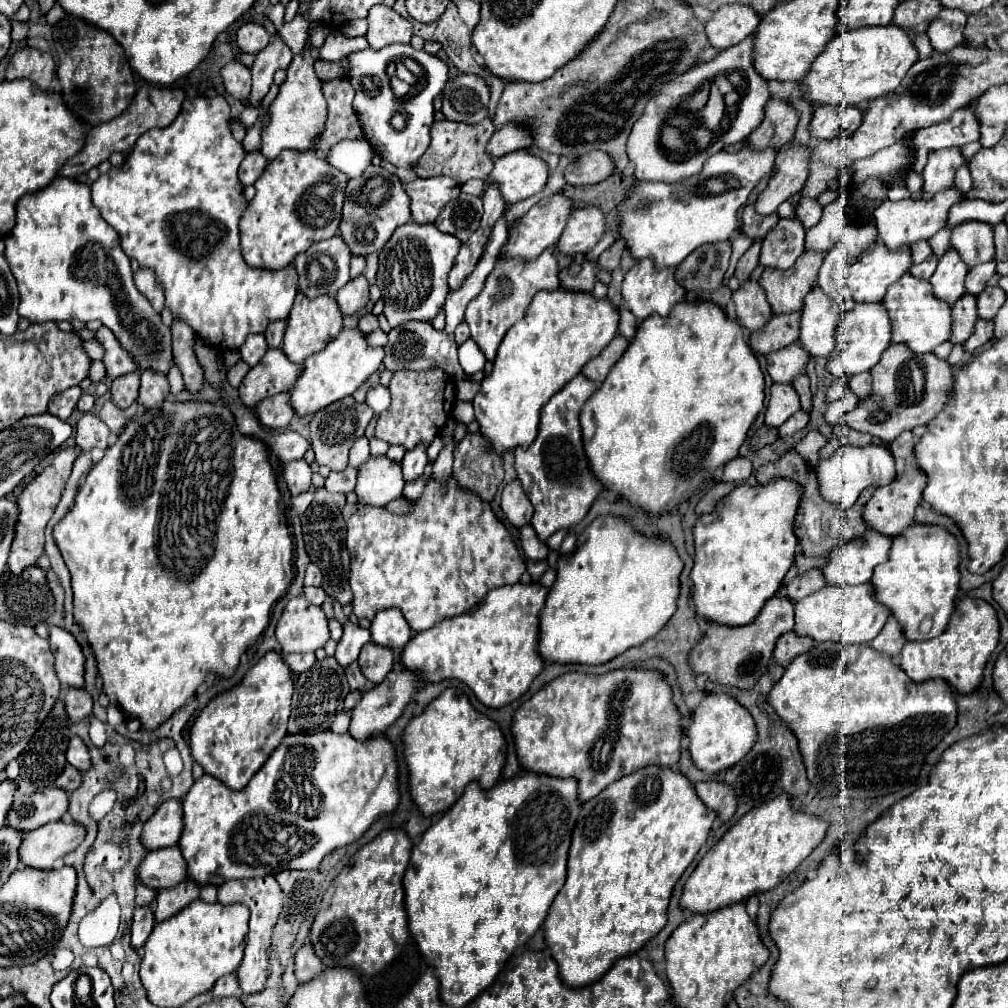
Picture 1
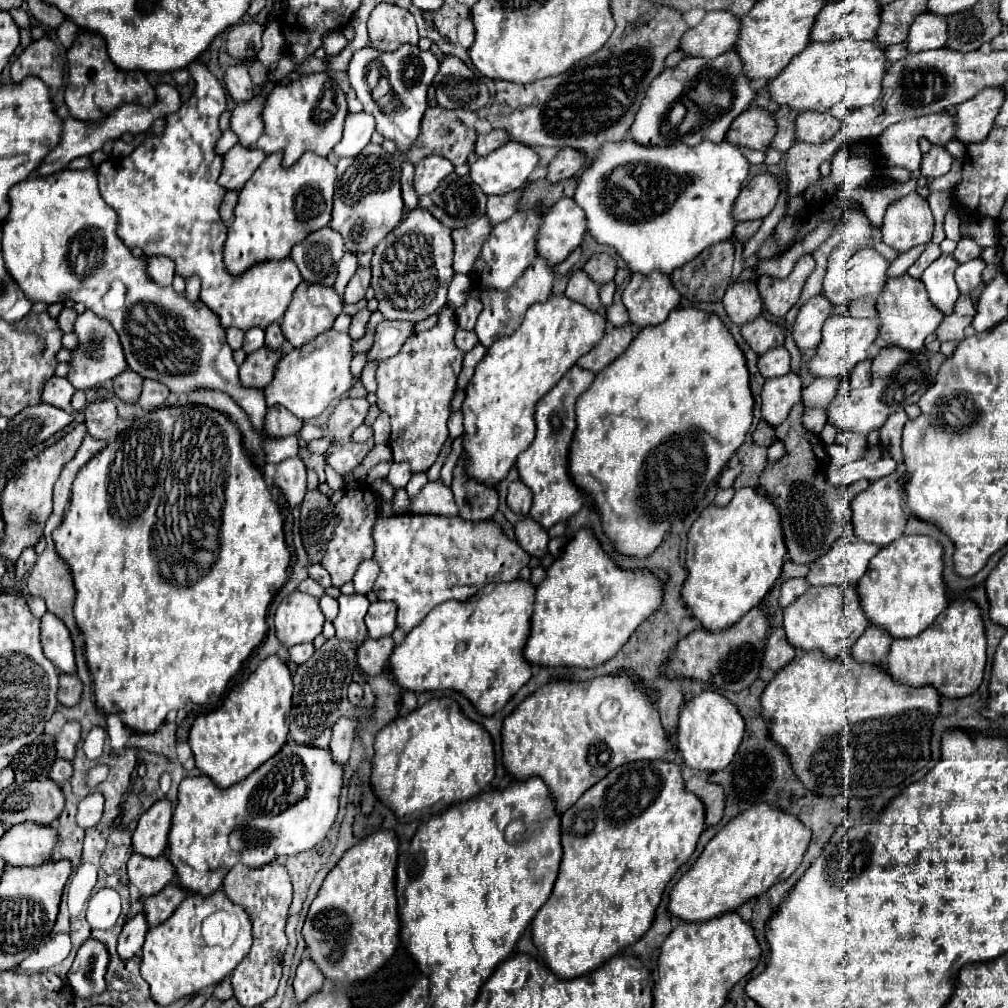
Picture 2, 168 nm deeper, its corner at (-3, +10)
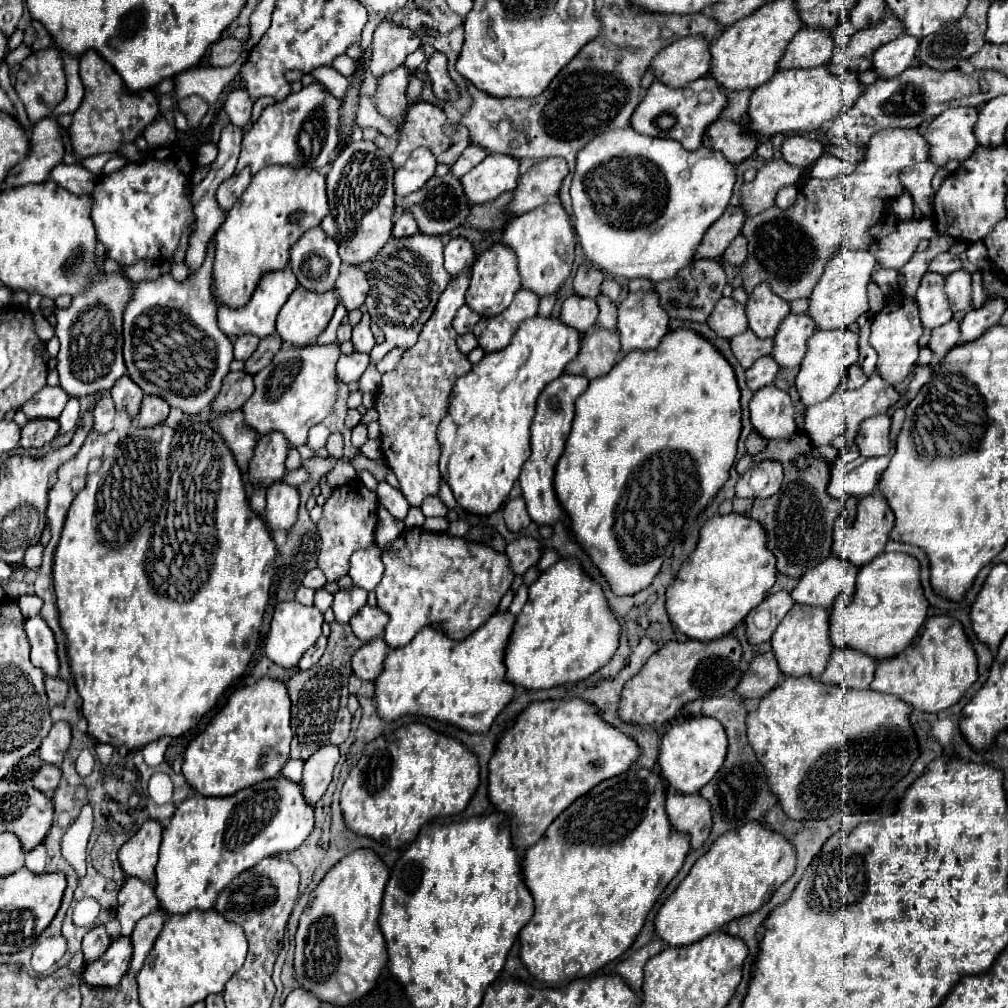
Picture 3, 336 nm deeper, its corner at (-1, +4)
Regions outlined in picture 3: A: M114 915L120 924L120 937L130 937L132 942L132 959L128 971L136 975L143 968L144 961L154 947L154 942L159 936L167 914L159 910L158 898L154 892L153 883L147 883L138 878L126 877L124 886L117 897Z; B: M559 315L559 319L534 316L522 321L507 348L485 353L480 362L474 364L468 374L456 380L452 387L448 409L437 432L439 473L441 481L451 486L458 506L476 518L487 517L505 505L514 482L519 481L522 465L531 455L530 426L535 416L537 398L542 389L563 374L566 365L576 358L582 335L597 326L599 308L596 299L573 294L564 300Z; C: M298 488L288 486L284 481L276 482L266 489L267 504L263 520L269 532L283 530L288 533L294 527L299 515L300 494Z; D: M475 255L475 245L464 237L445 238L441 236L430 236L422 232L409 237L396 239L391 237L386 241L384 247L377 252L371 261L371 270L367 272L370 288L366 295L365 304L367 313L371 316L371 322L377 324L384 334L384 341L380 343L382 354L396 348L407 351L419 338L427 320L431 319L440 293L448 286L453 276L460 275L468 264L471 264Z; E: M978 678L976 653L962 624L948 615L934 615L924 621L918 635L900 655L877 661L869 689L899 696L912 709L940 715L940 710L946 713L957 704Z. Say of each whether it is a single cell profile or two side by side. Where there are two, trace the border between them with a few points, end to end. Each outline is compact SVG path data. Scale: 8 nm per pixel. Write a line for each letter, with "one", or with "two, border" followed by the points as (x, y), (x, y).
A: two, border (158, 909), (156, 908), (145, 915), (133, 927), (131, 934), (128, 936)
B: two, border (559, 319), (571, 327), (583, 334)
C: one
D: two, border (445, 240), (442, 248), (443, 267), (452, 276)
E: one

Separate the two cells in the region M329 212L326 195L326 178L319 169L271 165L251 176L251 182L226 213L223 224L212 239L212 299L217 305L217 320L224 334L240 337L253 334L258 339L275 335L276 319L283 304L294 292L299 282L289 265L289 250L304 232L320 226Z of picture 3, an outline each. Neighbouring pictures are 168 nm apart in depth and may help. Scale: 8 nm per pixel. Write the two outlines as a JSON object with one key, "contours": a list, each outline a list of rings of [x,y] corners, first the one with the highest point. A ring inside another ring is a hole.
{"contours":[[[[271,165],[264,167],[251,176],[251,182],[243,194],[236,200],[232,209],[226,213],[223,224],[212,239],[212,299],[215,305],[240,309],[248,305],[262,277],[268,272],[277,272],[289,265],[289,250],[292,244],[303,236],[304,232],[320,226],[320,222],[329,212],[326,195],[326,178],[319,169]]],[[[287,265],[282,270],[277,270],[277,272],[268,272],[257,284],[248,305],[244,305],[240,309],[226,307],[224,304],[217,307],[217,320],[220,331],[229,337],[253,334],[258,336],[258,339],[263,339],[267,336],[275,335],[277,333],[276,319],[280,310],[297,286],[299,286],[299,282],[294,272],[292,272],[290,265]]]]}

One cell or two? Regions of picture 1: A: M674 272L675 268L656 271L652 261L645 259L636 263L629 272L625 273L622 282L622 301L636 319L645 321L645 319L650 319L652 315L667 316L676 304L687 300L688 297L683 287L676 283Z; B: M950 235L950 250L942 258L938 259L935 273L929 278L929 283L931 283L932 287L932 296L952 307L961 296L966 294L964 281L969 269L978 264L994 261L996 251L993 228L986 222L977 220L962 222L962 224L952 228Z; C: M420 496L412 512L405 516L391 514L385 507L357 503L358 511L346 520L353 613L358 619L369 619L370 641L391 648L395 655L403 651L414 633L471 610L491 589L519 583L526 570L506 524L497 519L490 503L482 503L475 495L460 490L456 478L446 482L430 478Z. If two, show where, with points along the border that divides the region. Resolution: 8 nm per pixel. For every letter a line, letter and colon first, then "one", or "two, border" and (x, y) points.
A: one
B: two, border (950, 249), (952, 248), (958, 254), (968, 269)
C: two, border (369, 620), (378, 611), (388, 607), (395, 607), (402, 614), (413, 633)

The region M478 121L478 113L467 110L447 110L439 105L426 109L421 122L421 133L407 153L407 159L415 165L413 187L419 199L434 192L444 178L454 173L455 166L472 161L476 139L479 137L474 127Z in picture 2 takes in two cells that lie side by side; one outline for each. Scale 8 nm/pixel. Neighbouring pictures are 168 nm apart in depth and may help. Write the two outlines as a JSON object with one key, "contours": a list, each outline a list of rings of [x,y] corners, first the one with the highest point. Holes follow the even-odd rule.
{"contours":[[[[439,105],[435,108],[428,107],[422,118],[421,133],[407,153],[407,159],[416,165],[430,155],[438,155],[447,158],[447,161],[454,166],[469,164],[474,158],[476,139],[479,137],[474,127],[475,122],[478,121],[478,113],[460,109],[447,110]]],[[[430,155],[418,162],[415,165],[413,180],[414,191],[418,198],[434,192],[444,178],[454,173],[454,167],[454,164],[447,161],[447,158],[438,155]]]]}

